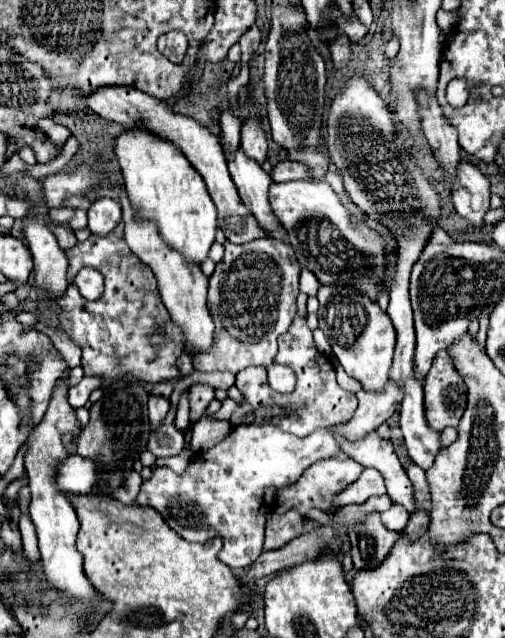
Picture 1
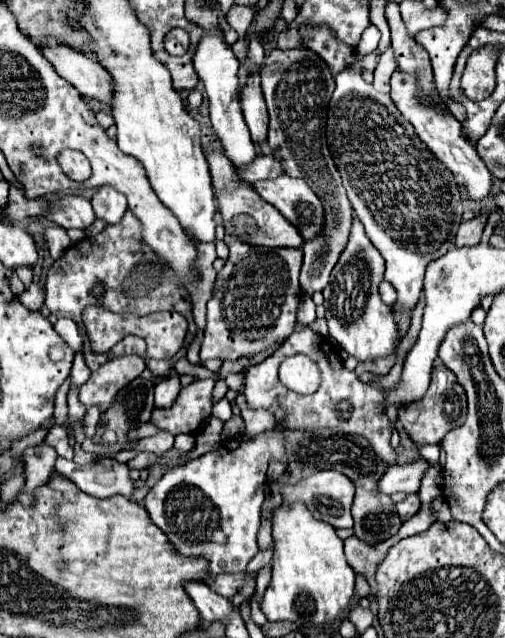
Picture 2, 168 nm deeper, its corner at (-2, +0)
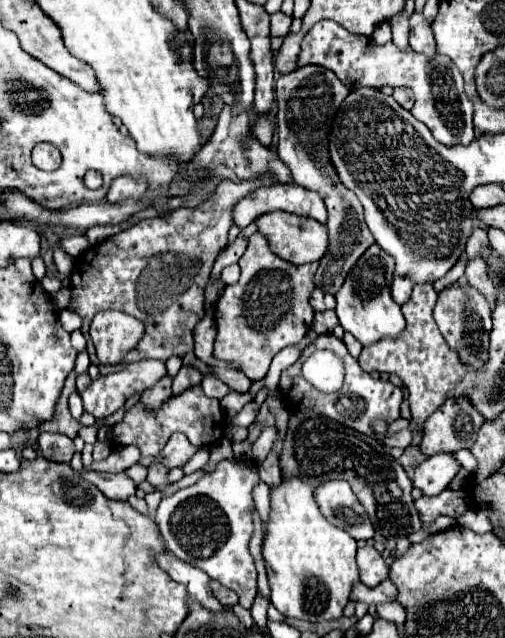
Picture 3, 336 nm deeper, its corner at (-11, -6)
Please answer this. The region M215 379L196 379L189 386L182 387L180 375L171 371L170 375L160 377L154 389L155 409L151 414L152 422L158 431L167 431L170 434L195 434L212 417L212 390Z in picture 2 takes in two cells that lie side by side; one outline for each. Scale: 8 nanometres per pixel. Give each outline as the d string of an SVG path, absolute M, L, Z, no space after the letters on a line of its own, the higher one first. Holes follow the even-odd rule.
M171 371L170 375L160 377L156 381L154 389L154 404L156 408L169 408L173 401L179 395L182 384L180 384L180 375Z
M196 379L189 386L181 387L179 395L169 408L155 408L152 422L158 431L170 434L195 434L212 417L212 390L215 379Z

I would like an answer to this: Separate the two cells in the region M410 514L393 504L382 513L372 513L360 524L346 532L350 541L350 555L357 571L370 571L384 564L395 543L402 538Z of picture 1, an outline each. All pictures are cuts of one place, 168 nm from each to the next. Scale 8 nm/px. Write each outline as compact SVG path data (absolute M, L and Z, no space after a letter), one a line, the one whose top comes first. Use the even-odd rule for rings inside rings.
M393 504L388 510L380 513L380 517L385 529L390 530L390 532L402 533L410 519L410 514L406 512L405 508Z
M372 513L360 524L346 532L350 541L350 555L357 571L370 571L384 564L402 533L390 532L381 523L380 513Z

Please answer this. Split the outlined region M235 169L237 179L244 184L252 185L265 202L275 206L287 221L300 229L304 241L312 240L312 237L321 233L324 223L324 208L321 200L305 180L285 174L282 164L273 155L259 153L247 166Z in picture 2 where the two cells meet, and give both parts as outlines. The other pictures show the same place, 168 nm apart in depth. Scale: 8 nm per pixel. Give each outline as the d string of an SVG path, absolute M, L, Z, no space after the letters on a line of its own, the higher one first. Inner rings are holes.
M259 153L247 166L235 168L237 179L244 184L255 184L261 180L278 178L283 174L282 164L273 155Z
M281 174L252 184L259 196L275 206L286 220L300 229L304 241L321 233L324 208L315 191L303 179Z

